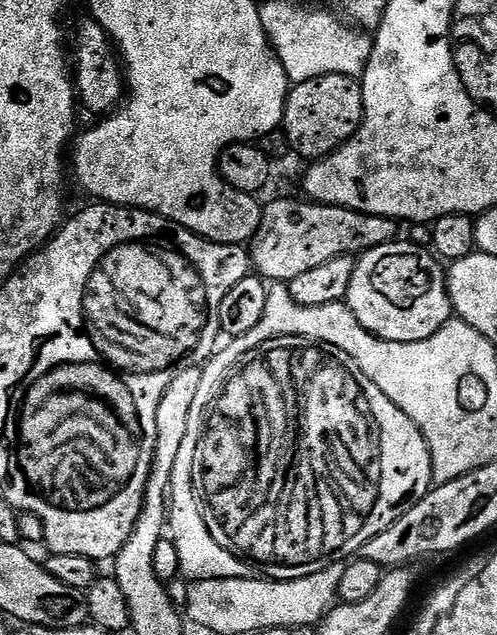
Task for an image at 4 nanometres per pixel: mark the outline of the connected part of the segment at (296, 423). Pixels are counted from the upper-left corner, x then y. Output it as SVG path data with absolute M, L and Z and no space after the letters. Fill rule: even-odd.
M281 336L253 348L241 367L230 373L226 386L218 397L218 403L209 413L206 433L202 435L202 441L196 450L192 478L212 538L224 550L238 556L271 581L304 578L331 568L333 564L342 564L357 557L370 539L388 530L414 505L415 500L425 498L434 484L428 442L424 434L420 434L416 422L412 422L412 418L408 418L408 414L404 414L396 402L389 400L380 386L376 386L376 382L368 382L368 378L364 378L364 370L360 370L360 366L356 366L356 362L352 362L351 356L344 354L340 346L321 344L319 340L310 340L307 336Z

